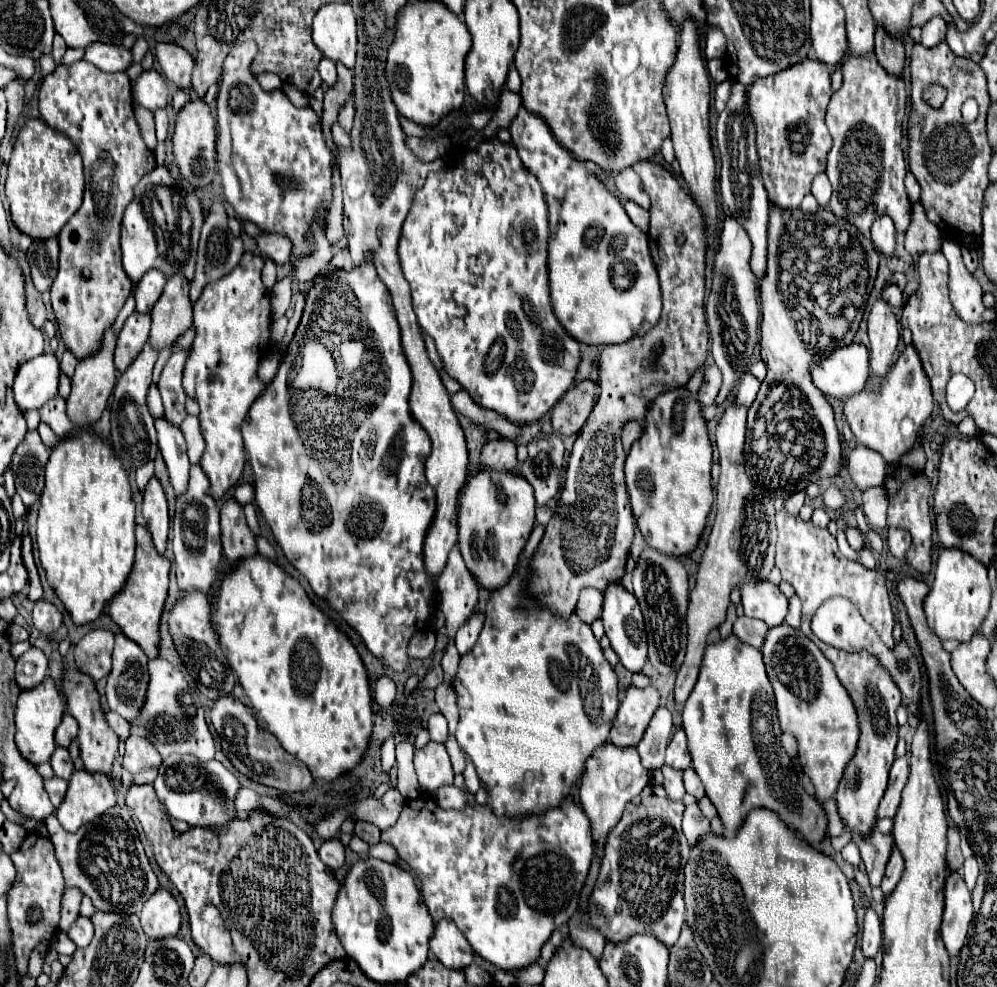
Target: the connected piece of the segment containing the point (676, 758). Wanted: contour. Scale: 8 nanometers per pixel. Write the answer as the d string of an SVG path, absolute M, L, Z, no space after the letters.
M678 728L672 734L672 740L670 740L668 750L666 750L666 764L672 768L678 768L678 770L686 770L688 766L692 766L690 752L686 746L686 734L682 728Z

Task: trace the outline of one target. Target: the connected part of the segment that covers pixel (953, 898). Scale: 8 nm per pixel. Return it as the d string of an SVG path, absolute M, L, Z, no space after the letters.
M948 872L944 896L946 896L946 908L942 918L942 940L946 944L948 954L958 956L962 946L966 944L968 926L974 916L970 892L960 874Z

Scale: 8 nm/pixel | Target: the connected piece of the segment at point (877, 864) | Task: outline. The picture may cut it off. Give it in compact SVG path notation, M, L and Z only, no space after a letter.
M874 830L868 838L858 838L856 844L860 848L862 862L866 864L866 872L868 872L872 886L880 886L880 880L884 876L884 866L894 848L892 836Z

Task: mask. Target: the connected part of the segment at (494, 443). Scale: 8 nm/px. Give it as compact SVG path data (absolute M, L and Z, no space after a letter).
M490 440L480 454L480 468L490 472L514 472L516 460L516 444L510 440Z

